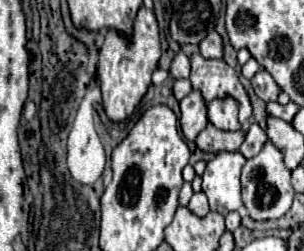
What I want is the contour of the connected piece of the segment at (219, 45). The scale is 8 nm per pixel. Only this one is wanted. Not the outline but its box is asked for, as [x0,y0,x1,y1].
[199,30,223,60]

